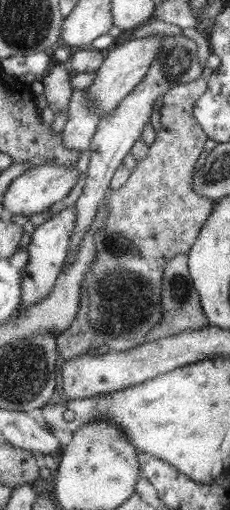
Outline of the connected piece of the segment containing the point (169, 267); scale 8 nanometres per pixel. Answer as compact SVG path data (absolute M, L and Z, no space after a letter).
M187 254L174 255L164 267L161 306L162 320L158 321L152 327L152 331L146 335L146 341L148 342L154 342L154 340L160 340L160 338L166 338L167 336L174 336L178 332L198 330L209 325L207 316L200 304L198 291L194 288L194 283L189 273Z

